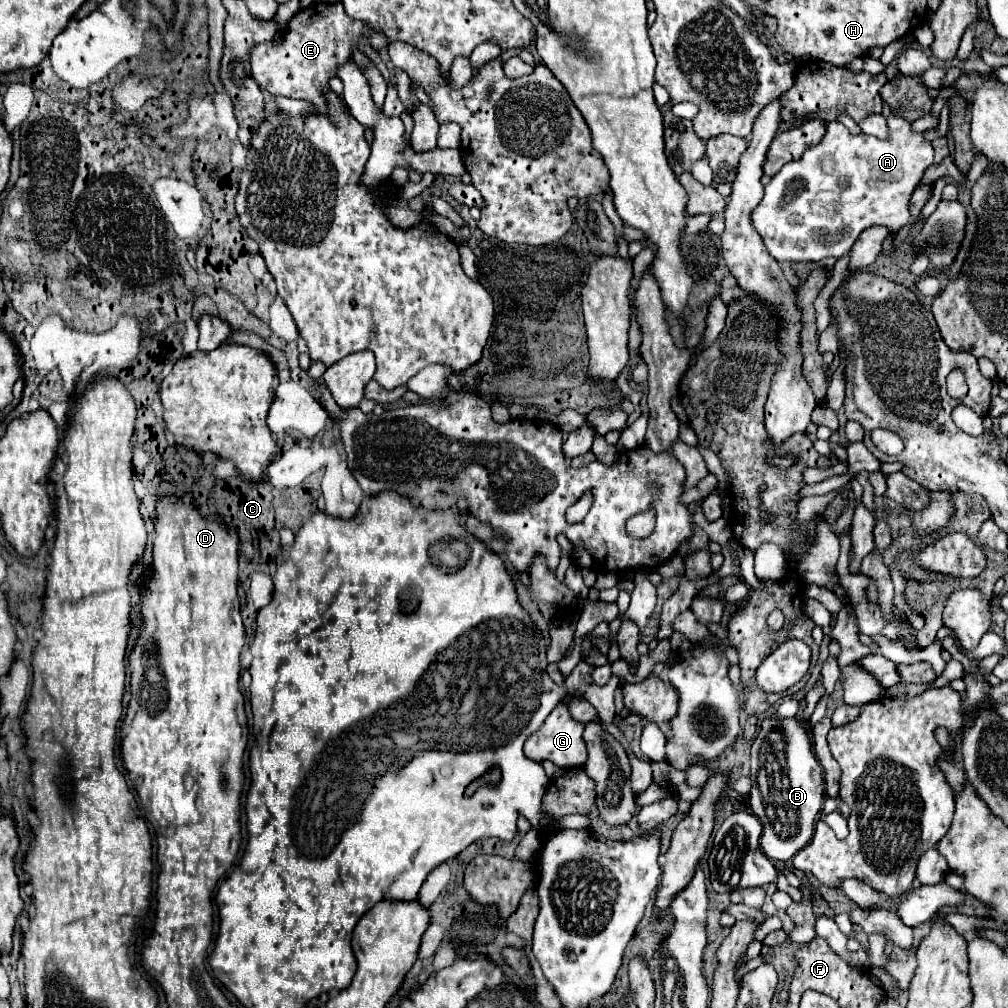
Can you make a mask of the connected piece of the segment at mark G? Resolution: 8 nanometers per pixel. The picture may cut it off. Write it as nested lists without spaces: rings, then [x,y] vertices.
[[[563,702],[557,704],[543,726],[525,742],[525,754],[537,762],[551,760],[559,768],[583,766],[587,760],[583,724],[569,716]]]

